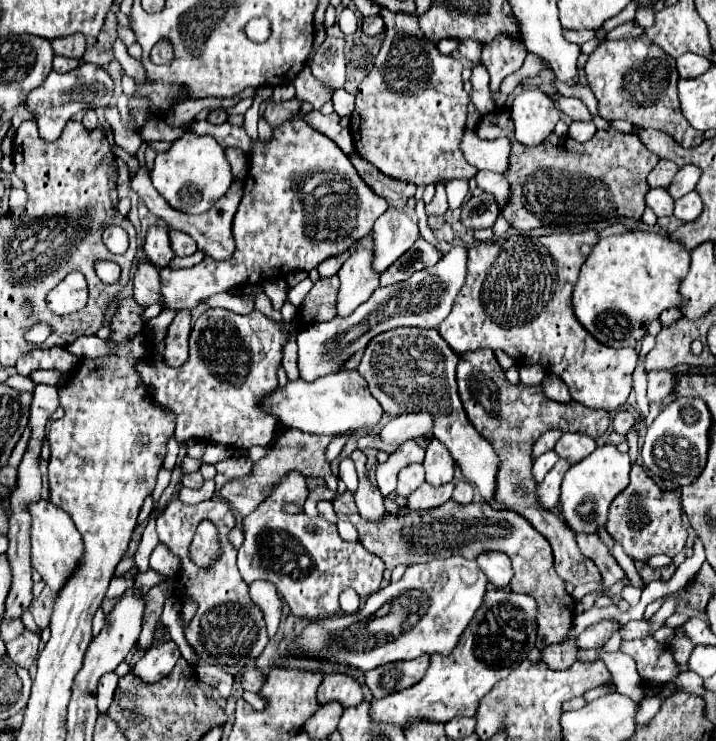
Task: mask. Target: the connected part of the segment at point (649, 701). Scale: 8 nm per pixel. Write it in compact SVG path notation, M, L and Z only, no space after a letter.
M644 697L640 701L640 707L638 707L638 713L636 713L636 725L648 725L652 715L660 709L662 705L662 699L660 697Z

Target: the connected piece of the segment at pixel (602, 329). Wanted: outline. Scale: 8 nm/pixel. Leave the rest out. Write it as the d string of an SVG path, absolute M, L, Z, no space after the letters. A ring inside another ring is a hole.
M622 233L600 239L590 251L588 259L580 269L578 283L572 291L572 311L584 329L602 345L620 349L620 347L636 347L636 343L646 335L646 327L654 321L664 309L680 307L680 281L688 273L690 253L680 245L670 241L670 237L662 237L658 233Z

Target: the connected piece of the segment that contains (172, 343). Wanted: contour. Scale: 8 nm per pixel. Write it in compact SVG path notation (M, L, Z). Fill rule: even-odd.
M178 311L166 335L166 349L164 349L166 365L180 367L186 363L188 335L190 335L190 311Z

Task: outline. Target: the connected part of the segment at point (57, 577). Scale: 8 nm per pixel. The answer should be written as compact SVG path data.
M36 501L36 503L28 503L28 511L32 515L32 525L30 525L30 547L32 547L32 567L42 575L44 583L58 593L62 589L62 585L68 581L68 577L74 573L84 545L82 545L82 537L76 529L76 525L72 523L70 515L66 511L62 511L60 507L52 505L50 501Z

